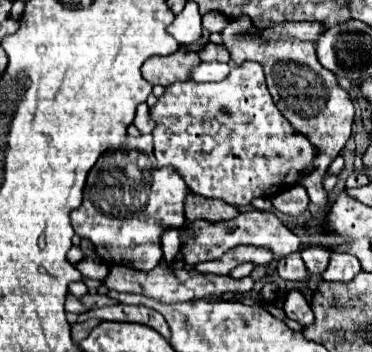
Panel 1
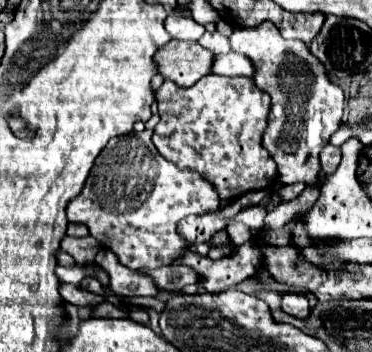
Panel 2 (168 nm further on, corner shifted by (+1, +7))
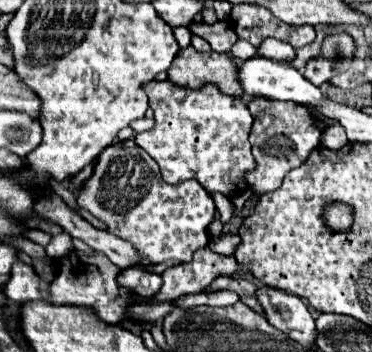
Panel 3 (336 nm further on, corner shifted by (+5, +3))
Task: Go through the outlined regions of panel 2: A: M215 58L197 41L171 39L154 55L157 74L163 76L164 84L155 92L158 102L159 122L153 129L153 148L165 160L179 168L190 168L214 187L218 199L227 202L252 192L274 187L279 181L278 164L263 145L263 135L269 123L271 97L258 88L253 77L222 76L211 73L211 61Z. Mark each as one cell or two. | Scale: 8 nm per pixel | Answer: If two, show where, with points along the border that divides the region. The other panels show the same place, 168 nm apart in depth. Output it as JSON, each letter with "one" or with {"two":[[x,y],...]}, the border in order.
{"A":{"two":[[211,73],[206,73],[188,86],[182,86],[170,79],[164,79]]}}

